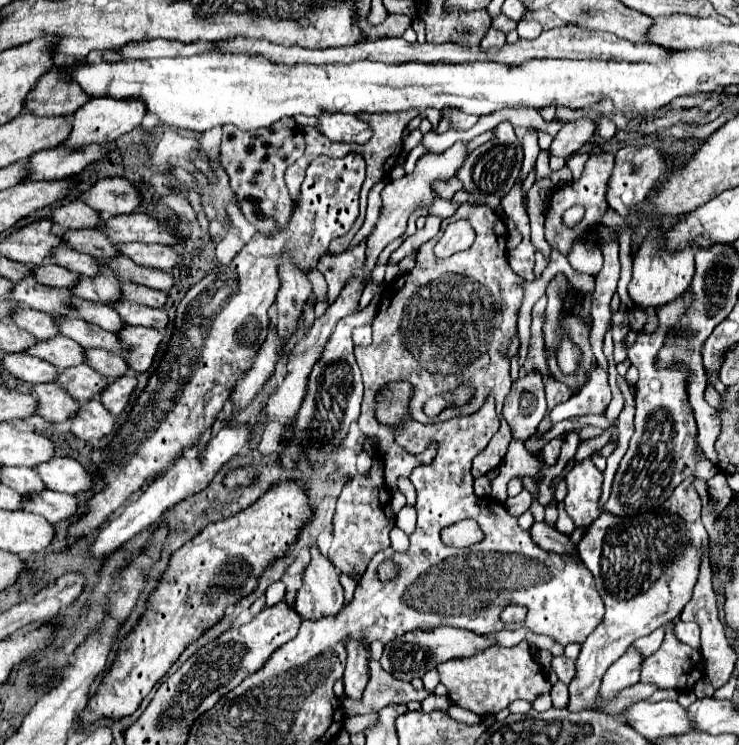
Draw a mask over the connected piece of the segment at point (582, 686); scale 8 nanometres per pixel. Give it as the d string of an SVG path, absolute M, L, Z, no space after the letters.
M690 475L682 481L672 497L656 511L638 517L614 517L612 513L602 513L586 527L578 541L582 563L596 579L596 589L606 605L606 615L596 631L582 643L576 661L578 675L570 683L570 711L592 709L606 669L622 657L634 639L674 621L690 601L698 579L702 549L708 545L708 533L700 519L702 501L692 487L694 479L696 477Z

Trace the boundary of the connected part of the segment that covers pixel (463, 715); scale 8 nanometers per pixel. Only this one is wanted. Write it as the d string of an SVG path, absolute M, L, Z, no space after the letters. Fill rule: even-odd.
M451 704L448 708L447 713L459 723L464 723L467 725L474 725L481 722L482 717L468 711L466 709L462 709L457 705Z

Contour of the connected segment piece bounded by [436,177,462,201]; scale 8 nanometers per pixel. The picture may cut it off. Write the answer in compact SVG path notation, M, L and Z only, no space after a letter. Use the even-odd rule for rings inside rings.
M452 177L452 179L448 179L448 181L436 181L436 191L438 191L440 197L446 199L446 201L452 199L452 195L456 193L456 189L458 189L458 191L462 189L462 183L454 183L454 179L456 179L456 177Z

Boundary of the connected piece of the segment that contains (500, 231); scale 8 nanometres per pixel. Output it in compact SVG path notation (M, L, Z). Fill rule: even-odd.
M462 203L450 219L442 220L438 234L420 247L416 267L386 285L380 311L372 321L372 343L368 347L354 347L354 355L364 379L364 403L358 425L364 435L372 435L378 441L378 455L384 459L386 489L390 489L390 493L396 491L396 481L400 477L410 477L414 467L428 465L436 457L434 445L420 455L410 455L394 441L392 429L376 421L376 391L384 389L392 381L408 381L412 385L412 401L426 401L436 393L456 389L460 383L476 387L476 397L470 401L470 405L460 409L446 409L436 421L448 421L464 413L476 413L484 405L486 397L492 395L496 399L500 429L490 439L488 447L474 457L472 477L482 477L488 471L496 469L506 455L512 437L510 427L502 419L502 405L510 393L512 381L510 363L504 353L516 333L518 307L522 301L522 293L516 293L516 273L506 261L506 237L508 229L504 221L496 217L490 207L474 207L470 203ZM456 219L468 219L476 233L476 239L466 251L454 253L452 257L438 261L432 249L446 227ZM484 323L488 325L490 335L486 351L482 351L482 345L472 339L476 331L474 327L482 327Z

